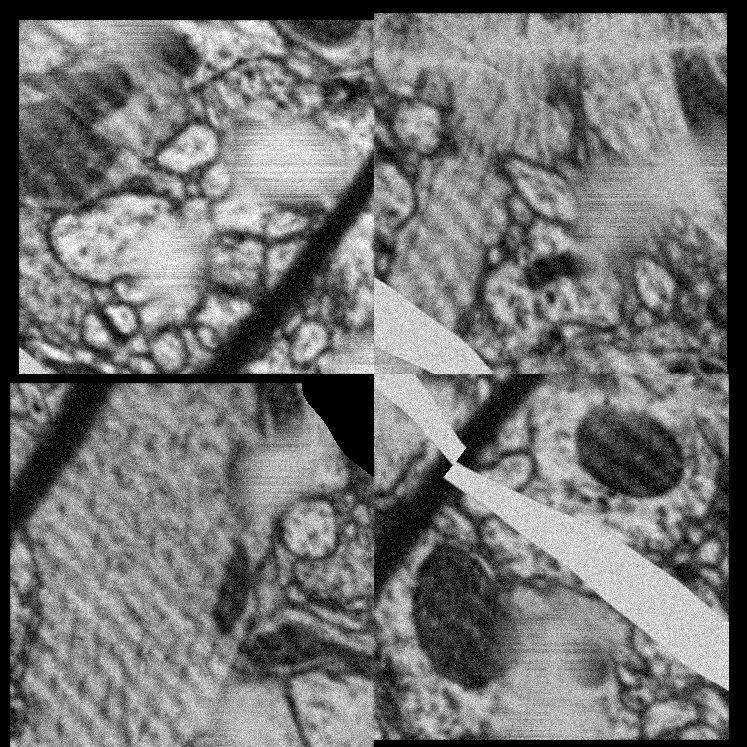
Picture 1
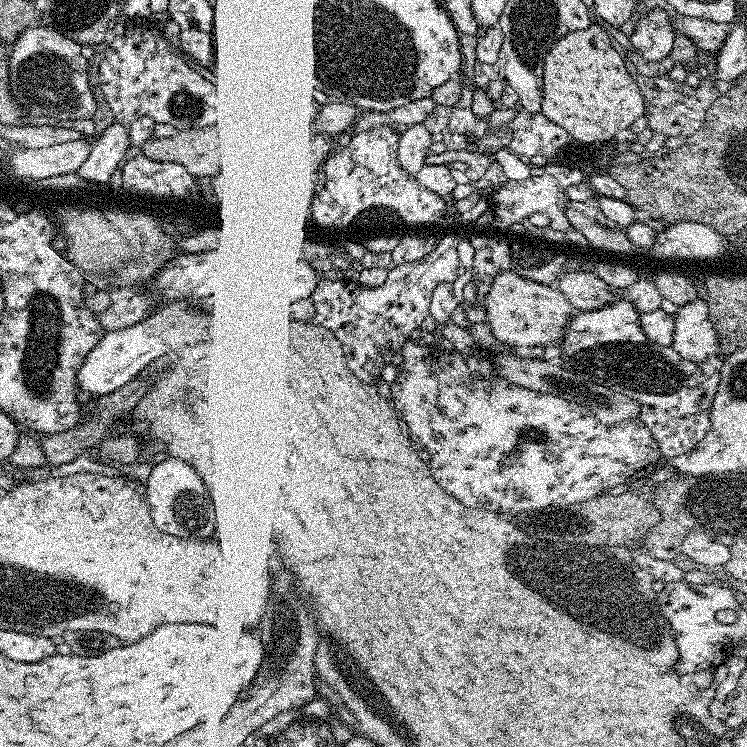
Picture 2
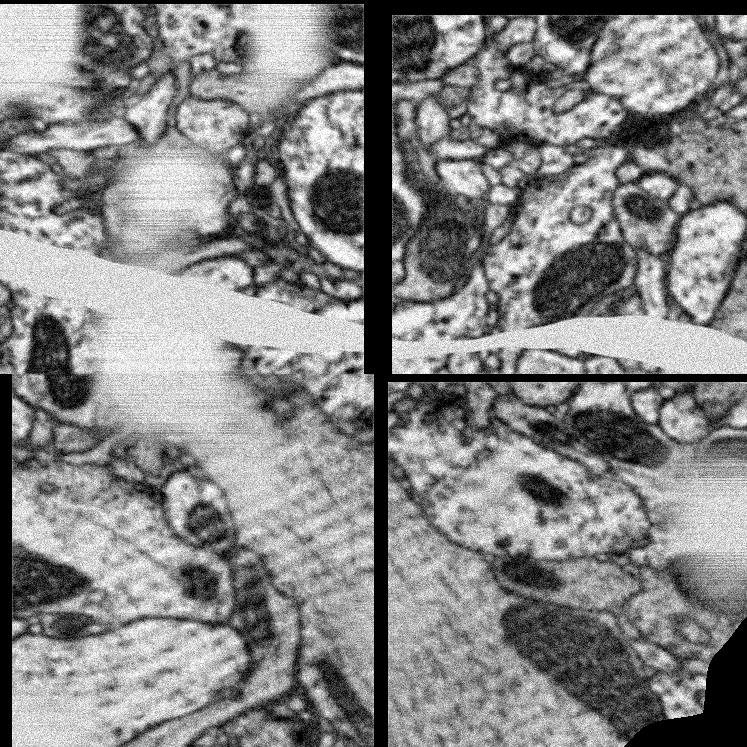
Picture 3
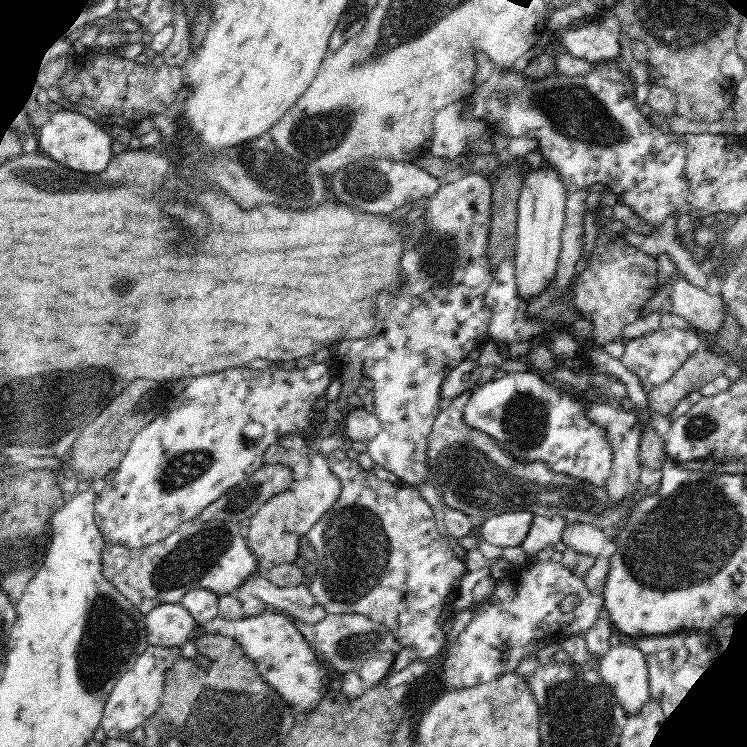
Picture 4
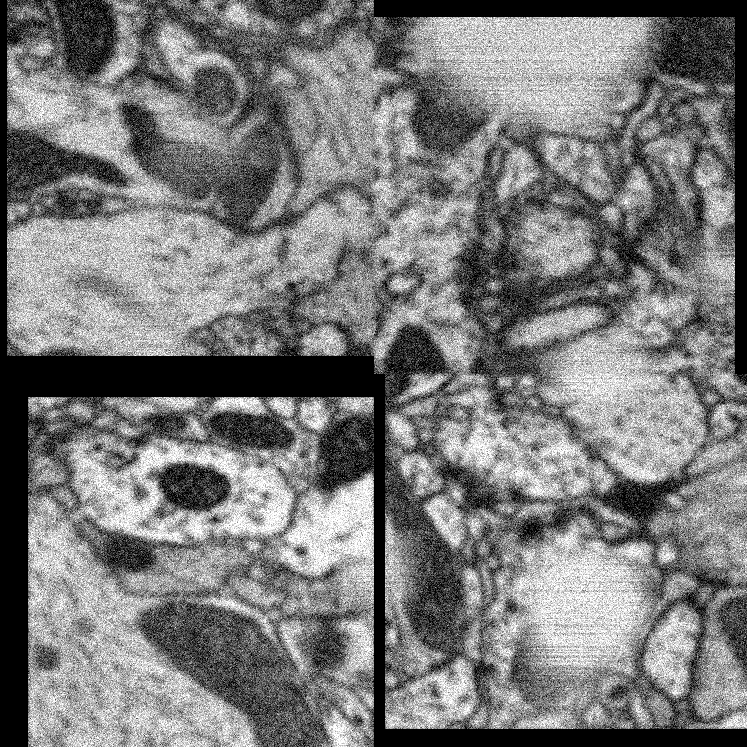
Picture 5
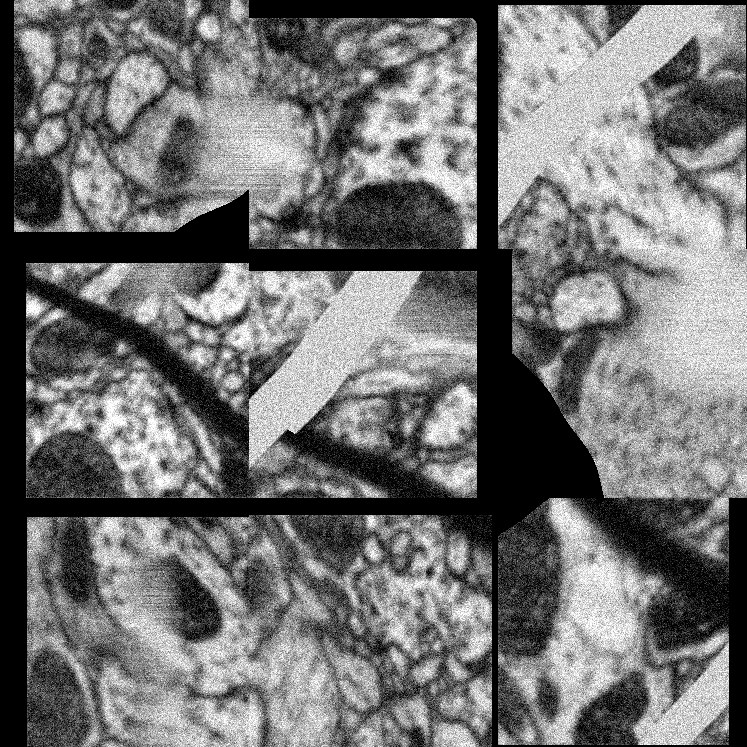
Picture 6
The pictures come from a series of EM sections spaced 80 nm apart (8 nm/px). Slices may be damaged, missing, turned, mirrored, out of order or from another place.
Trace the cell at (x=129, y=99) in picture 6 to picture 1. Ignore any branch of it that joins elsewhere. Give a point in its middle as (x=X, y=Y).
(x=130, y=234)

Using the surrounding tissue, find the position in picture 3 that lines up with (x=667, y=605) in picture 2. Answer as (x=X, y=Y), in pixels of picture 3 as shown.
(x=652, y=684)

